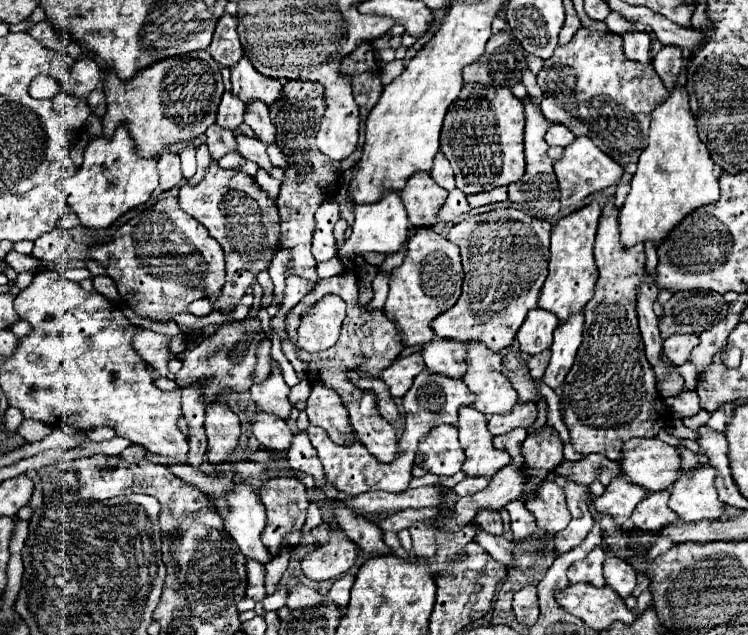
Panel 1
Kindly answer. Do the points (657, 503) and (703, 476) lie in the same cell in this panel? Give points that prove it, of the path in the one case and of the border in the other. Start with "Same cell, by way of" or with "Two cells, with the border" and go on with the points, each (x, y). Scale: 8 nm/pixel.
Two cells, with the border (670, 489), (671, 496), (668, 504), (669, 507), (679, 516), (679, 519)

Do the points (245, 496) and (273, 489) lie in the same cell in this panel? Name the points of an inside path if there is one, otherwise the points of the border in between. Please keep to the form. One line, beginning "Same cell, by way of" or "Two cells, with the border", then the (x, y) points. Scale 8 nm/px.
Two cells, with the border (258, 491), (267, 516), (266, 527), (262, 532), (261, 539), (273, 557)

